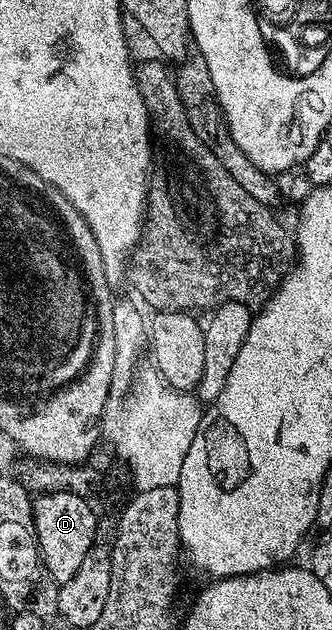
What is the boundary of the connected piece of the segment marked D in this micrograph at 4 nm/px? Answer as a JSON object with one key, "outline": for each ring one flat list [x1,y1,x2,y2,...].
{"outline":[[50,493,37,495,32,502,32,525,36,528,37,542,40,544,41,558,50,574,61,585,70,582,78,574,78,566,86,554,97,543,97,509,92,509,87,499,70,493]]}

